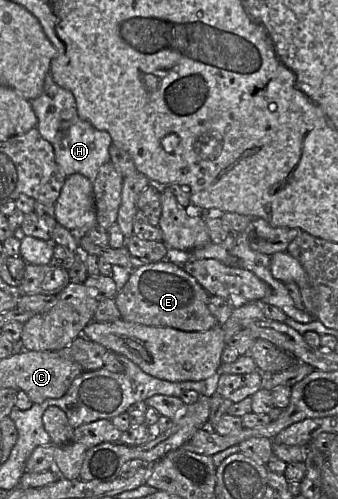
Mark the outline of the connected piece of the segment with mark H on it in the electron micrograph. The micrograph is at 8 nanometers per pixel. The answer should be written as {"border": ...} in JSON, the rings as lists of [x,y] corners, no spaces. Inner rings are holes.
{"border":[[[50,72],[45,77],[42,94],[30,102],[38,120],[36,128],[53,146],[55,161],[63,173],[67,177],[79,173],[93,183],[100,167],[110,162],[112,139],[109,133],[94,128],[78,116],[74,95],[57,85]]]}

